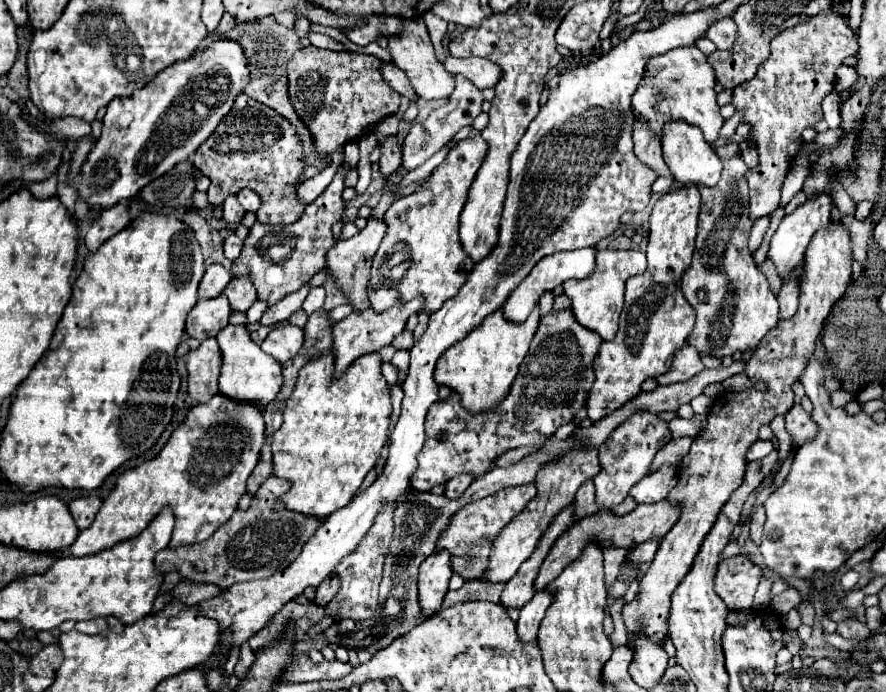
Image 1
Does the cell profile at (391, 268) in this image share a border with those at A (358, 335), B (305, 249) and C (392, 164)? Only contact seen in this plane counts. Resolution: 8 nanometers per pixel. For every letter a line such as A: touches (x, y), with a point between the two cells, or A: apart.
A: touches (401, 303)
B: apart
C: apart

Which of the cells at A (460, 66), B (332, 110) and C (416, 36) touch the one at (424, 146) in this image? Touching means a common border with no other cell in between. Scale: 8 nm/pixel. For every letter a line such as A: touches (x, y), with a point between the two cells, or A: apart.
A: touches (469, 80)
B: apart
C: touches (453, 87)

